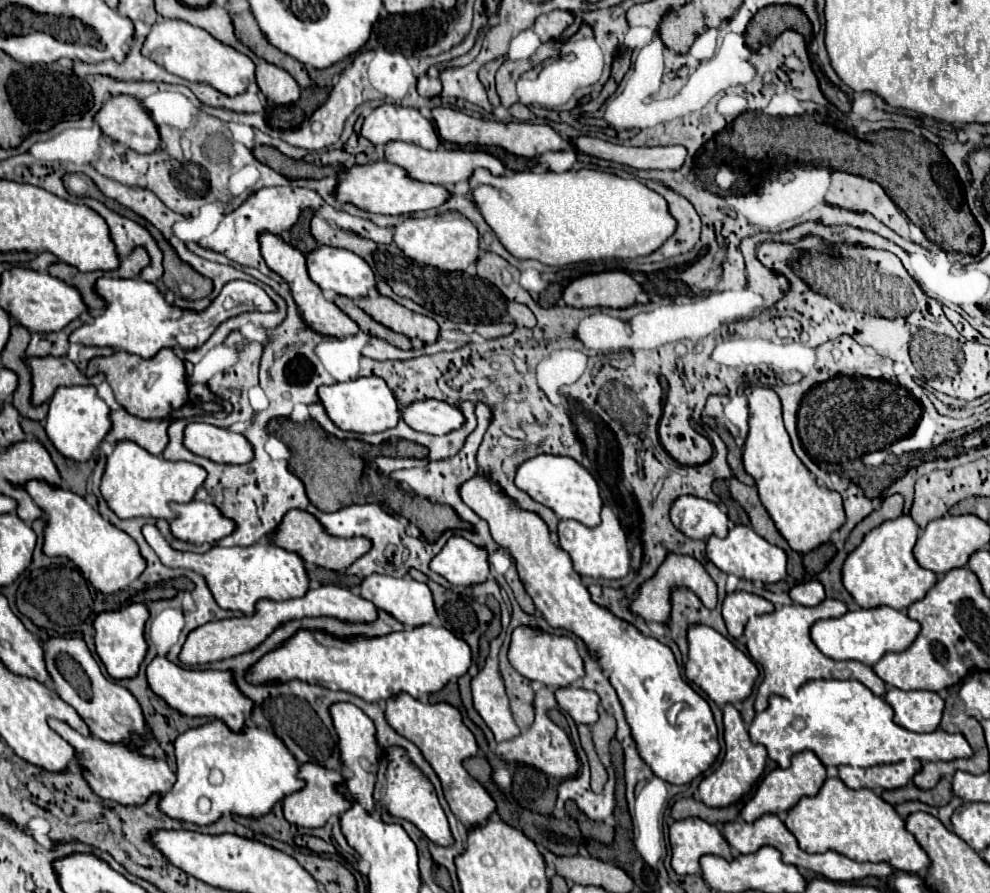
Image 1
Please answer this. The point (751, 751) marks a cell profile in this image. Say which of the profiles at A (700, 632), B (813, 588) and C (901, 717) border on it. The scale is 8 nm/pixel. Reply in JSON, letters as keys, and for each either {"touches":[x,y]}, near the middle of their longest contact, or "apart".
{"A":{"touches":[730,702]},"B":"apart","C":"apart"}

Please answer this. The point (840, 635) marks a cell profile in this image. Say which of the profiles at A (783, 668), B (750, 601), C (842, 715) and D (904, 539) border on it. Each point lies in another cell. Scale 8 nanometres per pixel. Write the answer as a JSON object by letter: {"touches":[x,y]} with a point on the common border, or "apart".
{"A":{"touches":[825,654]},"B":"apart","C":"apart","D":{"touches":[886,605]}}

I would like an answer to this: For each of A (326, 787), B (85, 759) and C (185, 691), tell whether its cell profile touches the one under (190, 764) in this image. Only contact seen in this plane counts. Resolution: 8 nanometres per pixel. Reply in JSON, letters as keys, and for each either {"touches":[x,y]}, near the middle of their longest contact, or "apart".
{"A":{"touches":[300,788]},"B":{"touches":[173,784]},"C":{"touches":[227,725]}}

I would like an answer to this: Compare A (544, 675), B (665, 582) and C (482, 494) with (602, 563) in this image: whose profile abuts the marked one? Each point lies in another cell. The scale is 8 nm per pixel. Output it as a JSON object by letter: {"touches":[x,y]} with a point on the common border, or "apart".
{"A":"apart","B":"apart","C":{"touches":[569,558]}}

